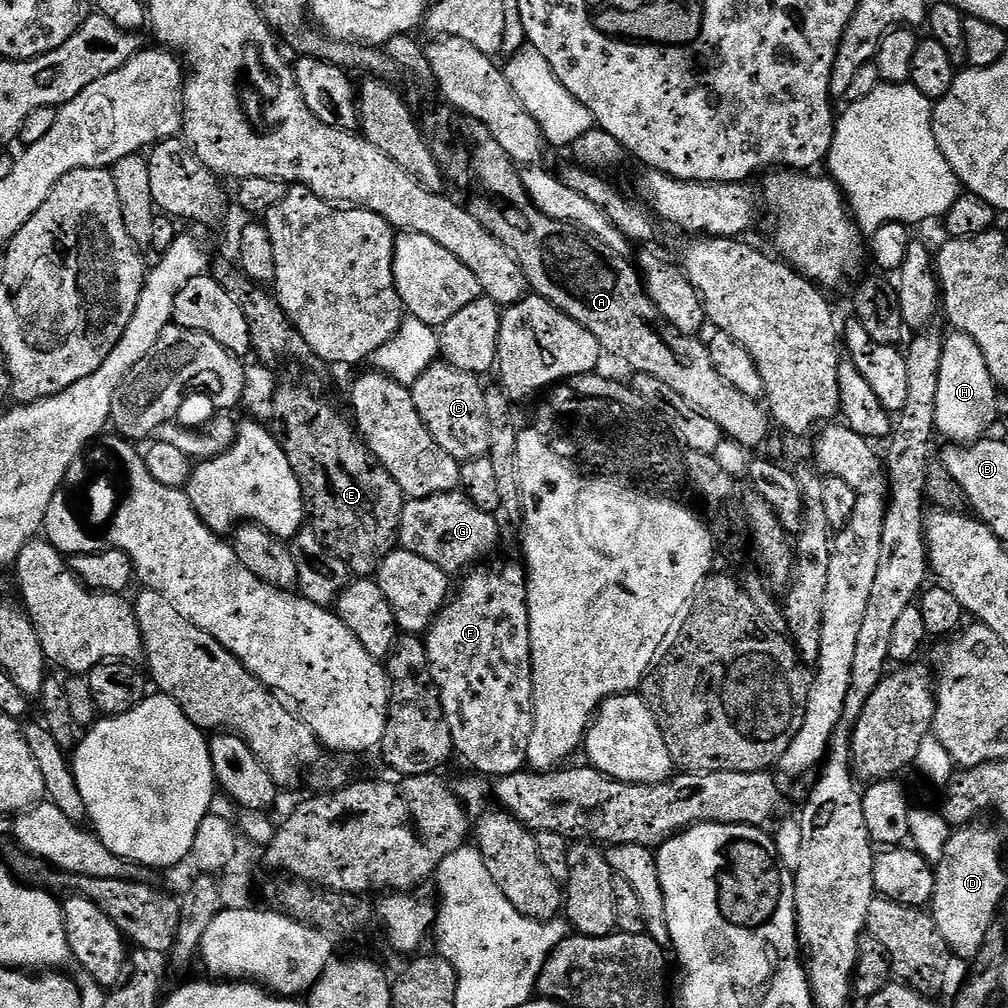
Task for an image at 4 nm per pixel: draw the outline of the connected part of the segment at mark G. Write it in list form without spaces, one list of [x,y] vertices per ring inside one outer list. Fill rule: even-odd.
[[[459,490],[434,494],[430,498],[408,500],[402,510],[399,547],[426,558],[426,562],[434,562],[434,566],[446,573],[463,573],[487,561],[493,555],[491,552],[495,550],[496,544],[500,543],[495,515],[486,510],[478,510],[478,506],[474,506],[474,502],[470,502],[470,498],[466,498]]]

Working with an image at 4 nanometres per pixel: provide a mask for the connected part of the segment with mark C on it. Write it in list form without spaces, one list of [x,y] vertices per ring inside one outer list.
[[[434,362],[410,386],[414,406],[434,442],[461,462],[488,455],[490,426],[486,422],[485,385],[481,377],[459,372],[454,366]]]

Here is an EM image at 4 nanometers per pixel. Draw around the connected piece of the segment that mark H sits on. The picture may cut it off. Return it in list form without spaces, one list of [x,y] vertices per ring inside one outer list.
[[[953,331],[945,339],[942,366],[938,376],[936,431],[945,441],[961,446],[976,443],[995,420],[998,420],[998,385],[986,366],[986,358],[974,338]]]

